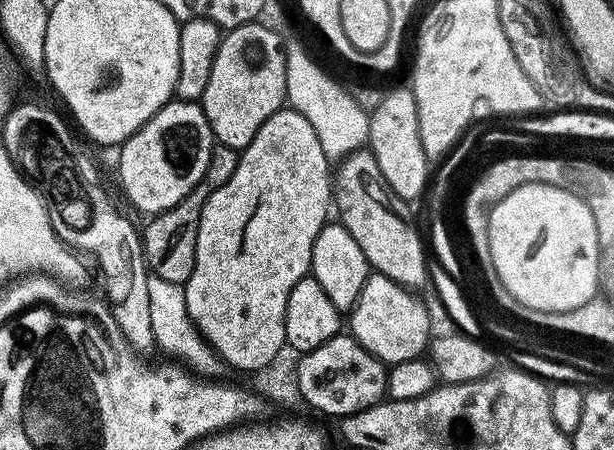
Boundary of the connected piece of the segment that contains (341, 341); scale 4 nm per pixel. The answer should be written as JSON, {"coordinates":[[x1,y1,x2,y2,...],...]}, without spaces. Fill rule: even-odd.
{"coordinates":[[345,331,315,347,315,351,300,354,297,365,300,400,334,419,346,417,369,405,376,405,378,401,386,400,388,379,389,369,386,362,368,353]]}

